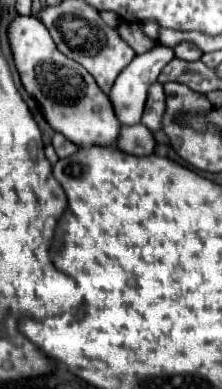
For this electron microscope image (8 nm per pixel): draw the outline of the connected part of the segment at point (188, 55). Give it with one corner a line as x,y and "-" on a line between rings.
182,41
174,47
174,53
178,59
184,59
184,61
198,61
202,57
202,51
192,43
192,41

